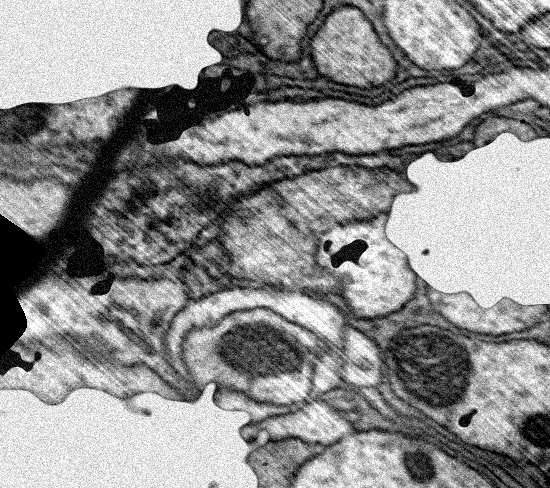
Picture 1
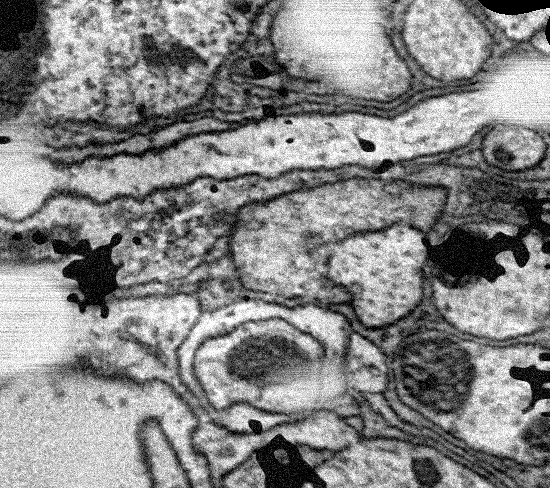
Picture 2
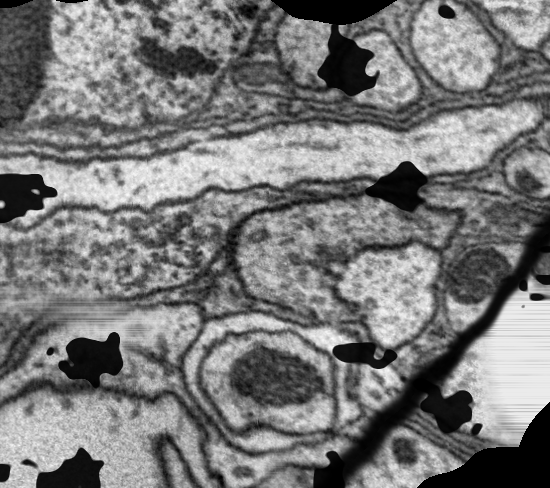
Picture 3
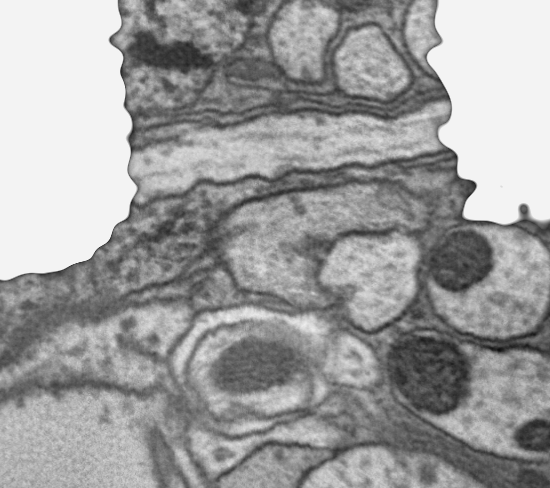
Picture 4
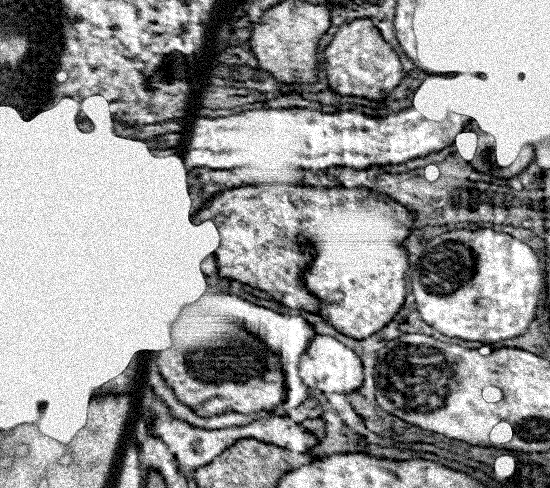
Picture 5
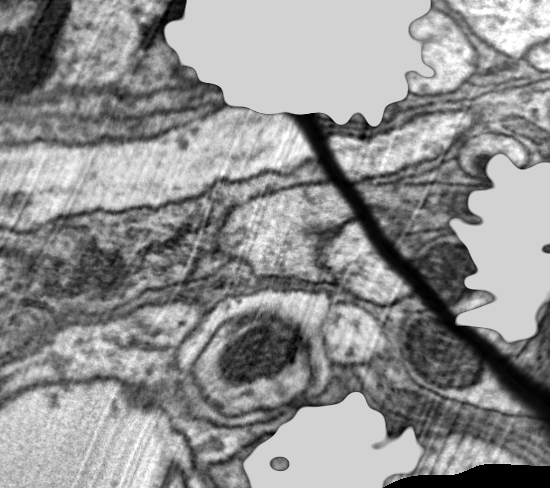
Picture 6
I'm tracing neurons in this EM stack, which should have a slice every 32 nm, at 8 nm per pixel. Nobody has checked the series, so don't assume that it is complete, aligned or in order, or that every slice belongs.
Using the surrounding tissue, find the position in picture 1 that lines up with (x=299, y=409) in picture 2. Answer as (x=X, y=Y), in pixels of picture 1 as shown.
(x=289, y=401)

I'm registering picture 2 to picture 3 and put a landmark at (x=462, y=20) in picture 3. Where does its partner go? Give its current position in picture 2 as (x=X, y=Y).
(x=455, y=13)

